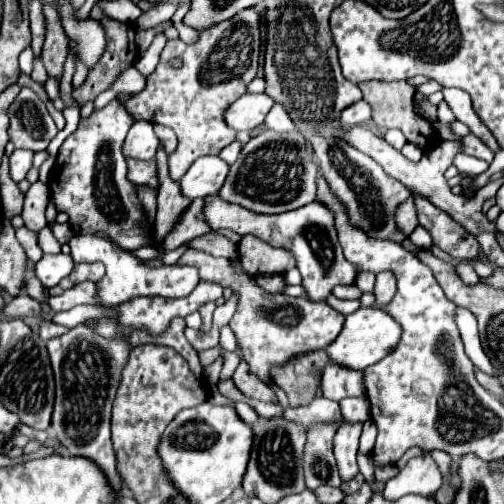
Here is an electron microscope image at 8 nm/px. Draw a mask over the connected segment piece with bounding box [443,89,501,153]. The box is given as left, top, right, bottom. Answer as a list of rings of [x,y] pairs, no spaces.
[[[443,89],[443,95],[445,95],[447,105],[449,105],[451,111],[455,113],[455,117],[457,117],[461,123],[465,123],[465,125],[471,129],[473,135],[481,137],[481,139],[485,141],[485,145],[487,145],[489,149],[493,149],[495,153],[501,151],[501,147],[497,145],[497,141],[495,141],[495,137],[491,135],[491,131],[481,123],[481,119],[479,119],[477,113],[473,111],[469,93],[465,93],[465,91],[461,91],[461,89]]]

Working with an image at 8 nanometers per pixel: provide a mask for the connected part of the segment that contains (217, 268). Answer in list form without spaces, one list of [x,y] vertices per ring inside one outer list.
[[[187,249],[179,259],[183,265],[191,265],[199,269],[199,277],[205,281],[215,281],[221,287],[231,287],[239,293],[239,305],[231,319],[231,329],[241,345],[241,355],[249,363],[251,371],[263,379],[265,383],[271,379],[269,367],[275,363],[285,363],[291,355],[299,355],[299,351],[313,351],[323,349],[331,343],[337,333],[341,331],[345,317],[323,303],[311,303],[303,297],[287,297],[287,295],[271,295],[263,291],[253,277],[247,273],[237,273],[231,263],[223,257],[213,257],[205,251]]]

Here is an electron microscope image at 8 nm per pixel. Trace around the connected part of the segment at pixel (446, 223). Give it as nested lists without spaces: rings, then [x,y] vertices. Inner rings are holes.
[[[415,197],[419,211],[419,225],[425,227],[437,247],[449,253],[455,259],[477,259],[479,243],[473,235],[469,235],[459,223],[455,223],[445,211],[439,211],[435,205],[427,203],[427,199]]]

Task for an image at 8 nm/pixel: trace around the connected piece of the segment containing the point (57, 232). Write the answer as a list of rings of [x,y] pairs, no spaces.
[[[53,223],[51,225],[51,231],[53,231],[53,235],[57,237],[57,241],[61,243],[61,245],[65,245],[65,243],[69,243],[69,239],[73,237],[73,231],[71,231],[71,227],[65,223],[65,225],[59,225],[59,223]]]

